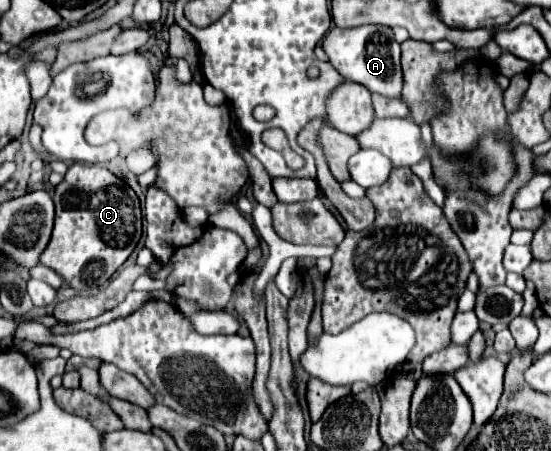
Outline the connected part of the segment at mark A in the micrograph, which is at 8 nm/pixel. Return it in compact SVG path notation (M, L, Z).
M361 25L353 29L333 27L323 39L323 51L329 63L339 71L345 81L361 83L371 93L381 93L385 97L401 97L403 73L401 73L401 51L393 37L393 29L383 25Z

